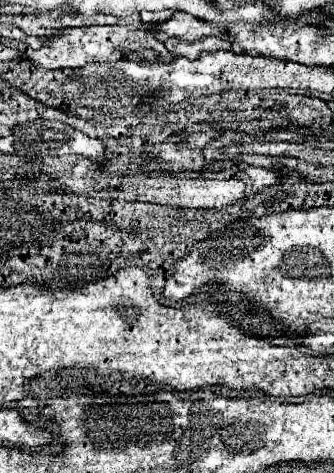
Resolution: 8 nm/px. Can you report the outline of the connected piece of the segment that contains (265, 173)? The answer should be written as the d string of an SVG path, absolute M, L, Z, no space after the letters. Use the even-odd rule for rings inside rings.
M241 166L241 170L249 176L249 170L253 170L253 190L255 192L261 192L265 190L267 186L273 186L279 182L279 174L275 170L263 170L263 168L251 168L251 166Z

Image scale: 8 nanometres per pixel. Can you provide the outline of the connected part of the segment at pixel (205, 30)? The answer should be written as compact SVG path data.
M175 12L167 22L151 26L149 30L153 32L153 36L159 42L165 42L169 36L177 36L177 38L183 38L187 42L193 42L201 36L219 36L219 38L225 38L225 40L233 42L221 28L217 28L217 24L199 20L199 18L195 18L187 12Z

